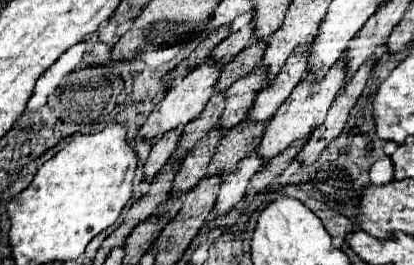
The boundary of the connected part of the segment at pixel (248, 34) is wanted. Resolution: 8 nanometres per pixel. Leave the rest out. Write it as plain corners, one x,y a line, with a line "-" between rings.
250,22
250,24
246,24
242,30
230,34
226,40
222,40
222,42
212,50
210,60
216,62
216,64
220,64
220,66
226,64
226,62
230,62
242,48
246,48
246,46
252,42
252,28
254,28
254,24

